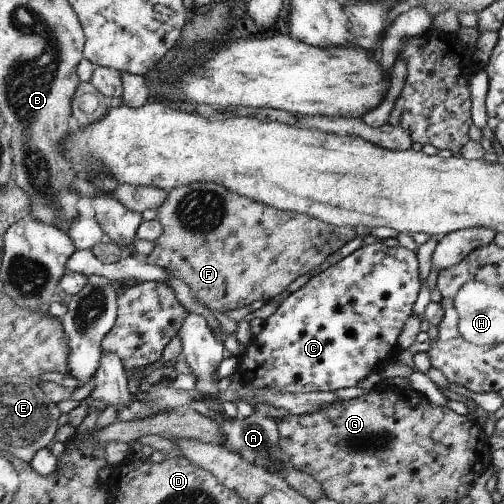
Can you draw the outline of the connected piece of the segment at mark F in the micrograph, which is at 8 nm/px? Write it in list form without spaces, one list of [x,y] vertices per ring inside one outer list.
[[[193,182],[172,188],[165,202],[157,208],[156,218],[162,231],[154,240],[154,249],[144,257],[144,261],[167,270],[171,278],[179,278],[183,284],[187,284],[196,302],[220,313],[243,308],[255,300],[269,301],[286,290],[295,278],[320,266],[327,256],[357,237],[356,230],[349,226],[333,226],[307,214],[277,210],[225,190],[215,182]]]

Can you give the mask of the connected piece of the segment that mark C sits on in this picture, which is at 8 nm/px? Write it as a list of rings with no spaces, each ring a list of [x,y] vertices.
[[[370,240],[351,252],[349,255],[343,257],[335,264],[332,264],[322,272],[310,277],[300,288],[288,294],[288,296],[279,303],[277,309],[273,314],[265,318],[262,322],[260,332],[249,340],[245,340],[246,348],[239,356],[235,374],[240,377],[242,386],[247,390],[255,390],[255,388],[271,388],[277,392],[289,392],[289,394],[301,394],[321,391],[334,391],[341,388],[349,388],[355,386],[361,380],[365,379],[371,372],[376,369],[380,370],[389,362],[396,360],[397,355],[400,354],[400,347],[397,345],[397,336],[401,332],[401,327],[405,324],[405,320],[411,314],[411,308],[417,292],[419,292],[418,262],[414,252],[401,247],[385,247],[379,240]]]

